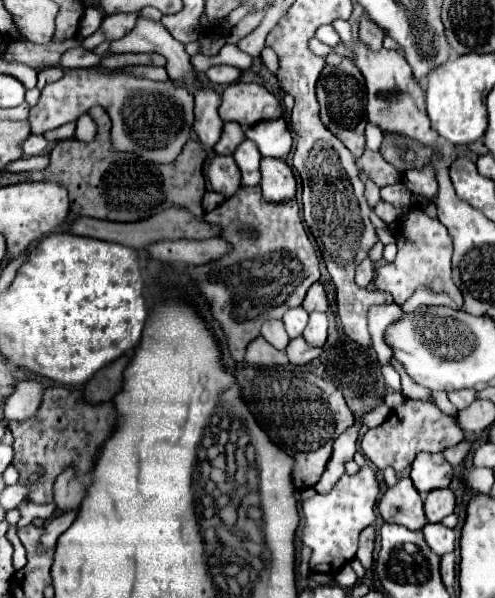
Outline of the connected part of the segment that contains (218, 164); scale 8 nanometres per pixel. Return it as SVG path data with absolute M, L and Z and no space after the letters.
M213 156L207 174L213 190L223 194L225 198L233 196L241 186L241 172L233 156Z

